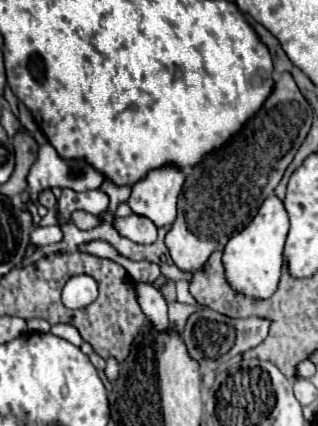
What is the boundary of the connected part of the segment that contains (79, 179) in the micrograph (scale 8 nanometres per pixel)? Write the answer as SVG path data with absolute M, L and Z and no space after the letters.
M44 144L38 150L38 160L34 162L28 174L28 192L30 204L38 202L38 196L46 188L70 188L76 192L96 190L104 182L100 172L94 172L86 162L80 160L62 160L58 152Z

